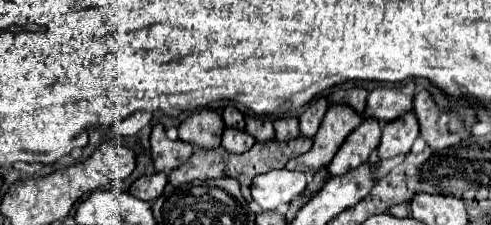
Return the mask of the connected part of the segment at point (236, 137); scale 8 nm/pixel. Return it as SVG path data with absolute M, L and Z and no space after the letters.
M228 127L224 131L224 137L222 137L222 145L230 151L230 153L244 153L248 151L252 145L256 143L256 139L246 133L246 131L240 131L240 129L232 129Z

